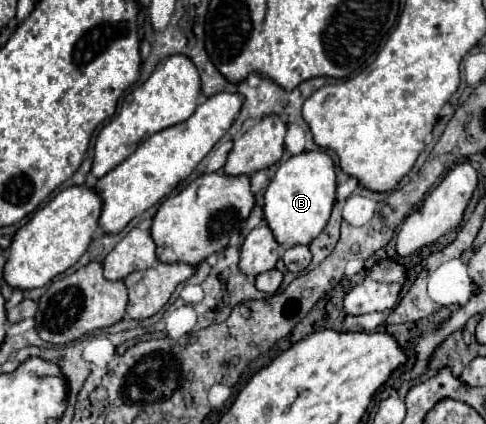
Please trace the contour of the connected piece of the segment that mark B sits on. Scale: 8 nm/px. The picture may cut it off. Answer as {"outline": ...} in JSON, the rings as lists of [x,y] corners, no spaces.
{"outline":[[[323,150],[301,152],[277,168],[265,192],[263,216],[281,248],[307,246],[325,228],[335,204],[335,186],[333,160]]]}

